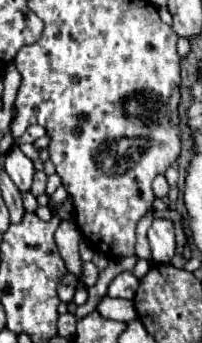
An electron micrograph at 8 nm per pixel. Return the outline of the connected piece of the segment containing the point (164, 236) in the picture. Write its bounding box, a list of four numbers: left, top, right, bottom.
[147,219,177,263]

